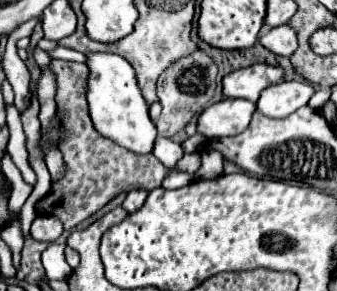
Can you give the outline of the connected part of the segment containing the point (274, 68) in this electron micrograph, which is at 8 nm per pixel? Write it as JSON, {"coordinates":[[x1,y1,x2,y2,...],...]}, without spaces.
{"coordinates":[[256,63,238,71,232,71,230,75,224,77,224,97,230,99,248,99,256,101,260,93,274,85,284,81,284,69,280,65,266,65,266,63]]}

